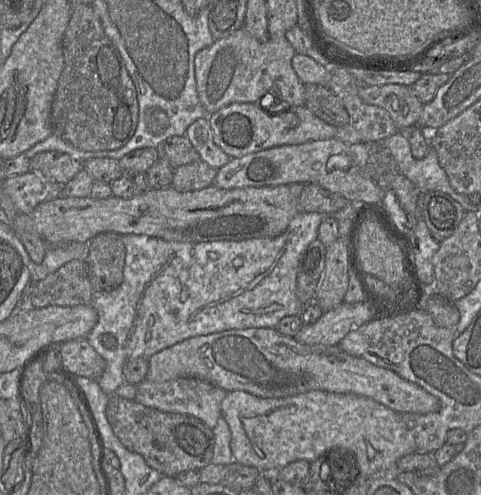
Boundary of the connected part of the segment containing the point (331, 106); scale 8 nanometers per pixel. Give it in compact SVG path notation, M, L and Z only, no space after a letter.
M306 84L305 107L328 124L336 127L349 122L349 114L342 100L325 86Z

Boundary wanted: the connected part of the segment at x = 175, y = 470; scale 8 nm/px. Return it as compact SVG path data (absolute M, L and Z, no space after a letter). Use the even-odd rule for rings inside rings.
M111 394L106 417L123 446L140 454L149 467L163 476L175 477L182 472L200 470L211 463L214 450L213 430L191 415L161 412Z

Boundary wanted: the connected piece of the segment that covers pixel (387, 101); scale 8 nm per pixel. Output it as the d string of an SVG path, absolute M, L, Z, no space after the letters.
M402 84L361 85L359 96L365 103L386 110L398 128L417 125L422 115L424 104Z

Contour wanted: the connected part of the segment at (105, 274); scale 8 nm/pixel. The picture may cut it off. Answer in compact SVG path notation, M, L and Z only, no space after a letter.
M100 233L88 242L85 262L93 292L107 292L120 286L125 259L126 248L119 233Z

